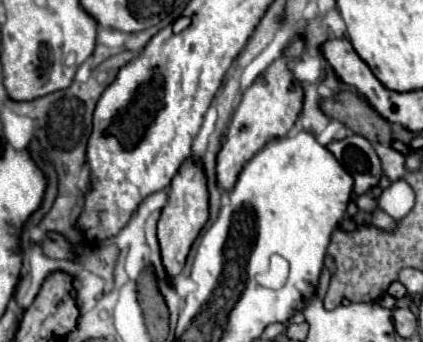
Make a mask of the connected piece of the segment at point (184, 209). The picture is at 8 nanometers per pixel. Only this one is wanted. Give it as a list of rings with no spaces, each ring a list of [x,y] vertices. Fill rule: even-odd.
[[[186,161],[180,173],[172,179],[172,185],[168,189],[168,205],[162,209],[162,217],[158,221],[158,243],[162,251],[162,265],[170,281],[174,281],[182,273],[188,251],[206,221],[208,221],[208,189],[204,173],[200,173],[200,165]]]

